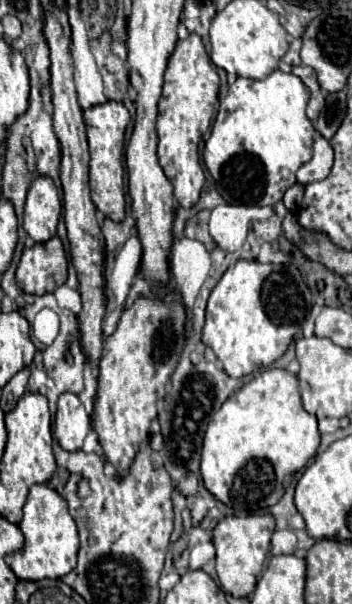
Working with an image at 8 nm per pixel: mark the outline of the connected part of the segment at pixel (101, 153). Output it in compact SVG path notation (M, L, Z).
M104 102L84 110L88 146L90 146L90 188L92 202L110 220L124 220L124 132L130 122L130 114L122 102Z

